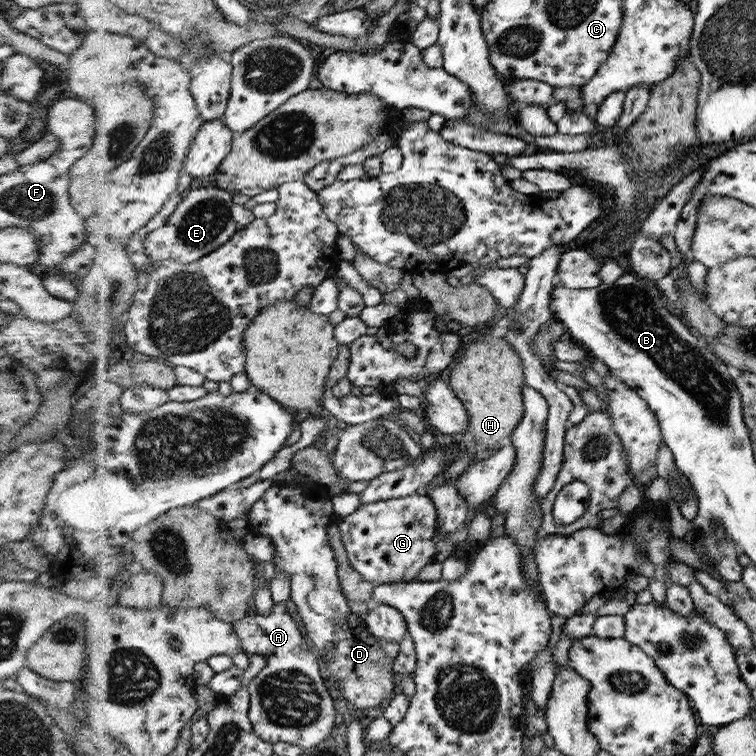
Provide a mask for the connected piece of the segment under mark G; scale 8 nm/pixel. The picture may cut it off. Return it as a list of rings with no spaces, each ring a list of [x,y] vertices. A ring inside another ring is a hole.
[[[421,491],[400,499],[361,504],[341,521],[343,541],[352,568],[374,585],[418,580],[419,572],[435,561],[437,510]]]

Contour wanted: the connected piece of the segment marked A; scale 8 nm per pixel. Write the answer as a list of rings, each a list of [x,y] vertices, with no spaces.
[[[278,603],[274,608],[270,616],[249,614],[234,623],[243,640],[244,653],[250,656],[254,653],[265,654],[268,659],[268,666],[251,684],[251,719],[262,739],[273,744],[286,742],[310,750],[332,736],[338,716],[336,700],[332,698],[330,685],[320,672],[320,658],[310,650],[308,637],[304,636],[300,624],[288,612],[288,606]]]

